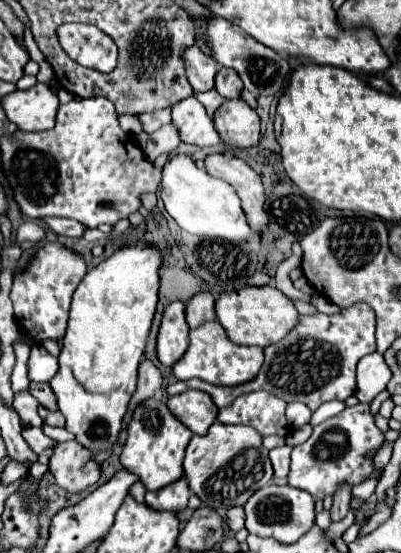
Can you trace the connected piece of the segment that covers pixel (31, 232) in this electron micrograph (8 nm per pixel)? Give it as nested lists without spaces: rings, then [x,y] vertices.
[[[27,220],[19,228],[16,236],[16,244],[24,241],[39,241],[45,235],[45,229],[36,229],[36,221]]]

